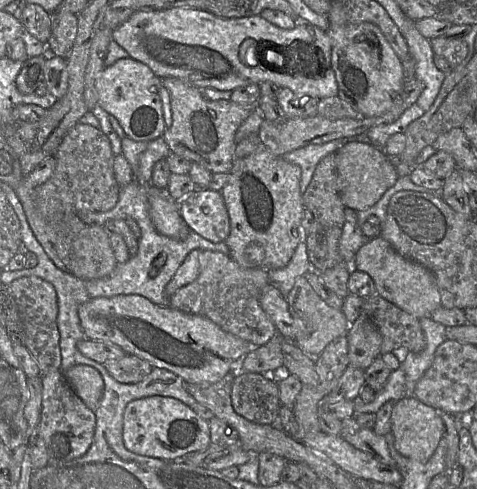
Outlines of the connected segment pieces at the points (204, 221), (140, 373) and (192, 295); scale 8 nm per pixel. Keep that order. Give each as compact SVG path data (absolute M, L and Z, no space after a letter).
M195 190L178 203L190 231L214 243L225 242L230 219L220 191Z
M130 354L119 359L108 360L103 365L116 381L124 384L141 382L153 369L148 361Z
M211 250L200 251L199 263L198 277L178 289L169 298L169 306L206 317L253 347L262 346L277 336L275 325L260 305L261 293L270 284L268 270L241 267L229 255Z

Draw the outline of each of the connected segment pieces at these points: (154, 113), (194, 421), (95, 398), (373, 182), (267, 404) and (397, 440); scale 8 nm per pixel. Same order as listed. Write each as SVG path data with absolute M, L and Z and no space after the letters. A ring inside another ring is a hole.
M122 58L107 66L97 81L98 106L118 120L127 137L151 142L166 129L161 87L161 79L146 64Z
M151 396L129 402L123 414L123 442L138 455L166 462L206 450L210 445L208 421L200 418L181 401L164 396Z
M77 365L63 373L74 392L87 407L95 411L104 390L104 381L101 374L88 365Z
M347 142L337 151L336 166L341 200L345 207L355 211L366 210L375 205L399 177L389 157L381 148L368 142Z
M236 371L231 387L237 414L261 425L272 425L282 406L277 382L269 375Z
M416 397L398 400L391 414L390 437L394 449L402 456L426 462L443 438L444 424L440 412L420 402Z

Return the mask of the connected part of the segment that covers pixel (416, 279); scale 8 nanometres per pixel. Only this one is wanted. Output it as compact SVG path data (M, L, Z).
M381 235L361 246L351 267L367 273L372 278L379 296L417 319L429 318L433 311L442 307L433 273L421 264L401 256Z

